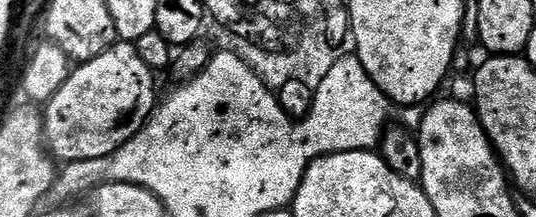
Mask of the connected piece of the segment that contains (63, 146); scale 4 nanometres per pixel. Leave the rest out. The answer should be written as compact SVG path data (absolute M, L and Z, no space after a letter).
M117 42L102 54L98 54L98 58L77 63L69 71L62 90L54 94L54 98L48 101L42 112L44 139L49 153L60 162L111 156L130 138L134 138L134 134L140 132L156 111L156 80L157 77L150 70L150 66L142 62L135 43L132 42Z

